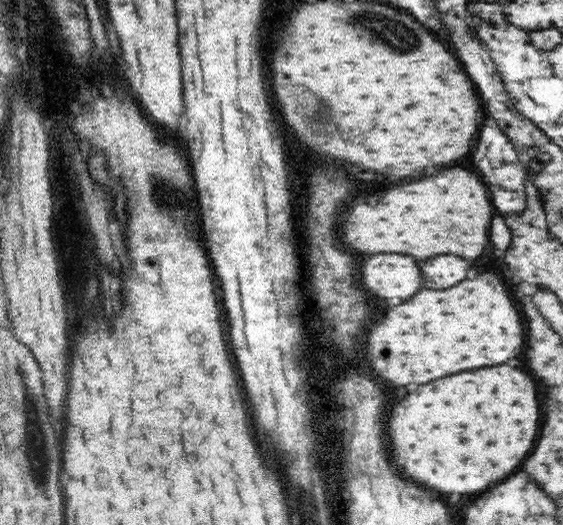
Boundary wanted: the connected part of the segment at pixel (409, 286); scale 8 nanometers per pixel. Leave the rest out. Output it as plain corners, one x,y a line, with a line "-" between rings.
376,254
370,256
366,260
366,266
362,266
360,272
364,273
366,285
370,286
370,290
378,293
382,298
412,298
416,296
420,290
424,290
424,282
426,282
426,274
424,274
424,262
412,254

